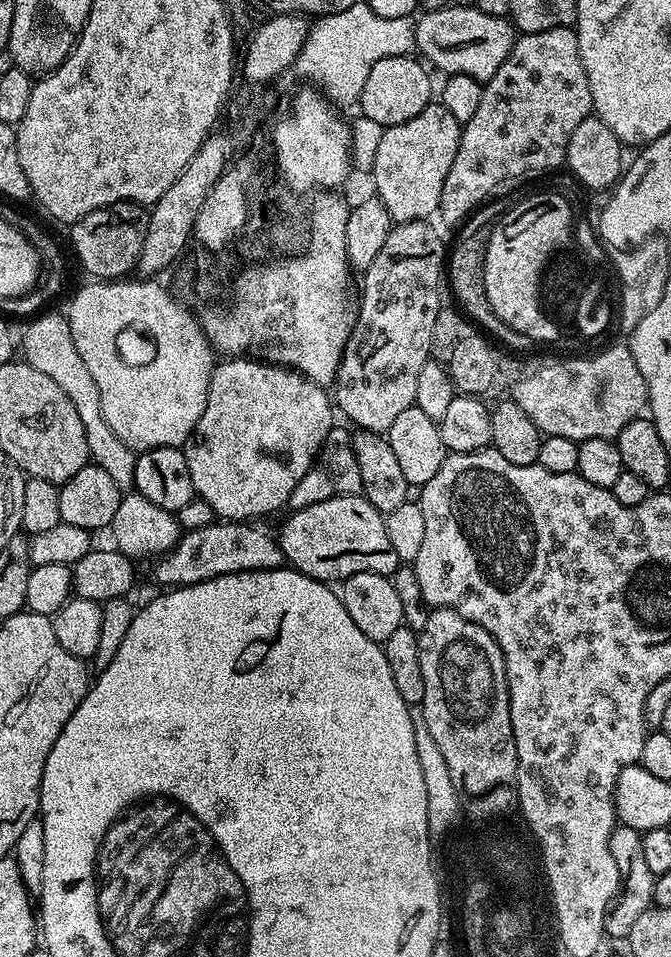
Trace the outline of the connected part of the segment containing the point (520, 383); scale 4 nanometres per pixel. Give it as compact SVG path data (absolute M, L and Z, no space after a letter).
M605 347L604 351L595 354L584 354L584 363L572 359L569 364L556 366L548 362L545 368L537 372L521 375L511 389L511 399L515 400L526 414L530 414L530 422L538 426L544 436L570 438L574 441L590 438L606 438L615 440L616 435L632 420L641 419L642 413L648 408L648 387L642 378L642 370L638 370L638 362L634 362L631 347Z

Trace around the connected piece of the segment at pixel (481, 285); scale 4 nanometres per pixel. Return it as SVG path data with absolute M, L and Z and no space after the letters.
M481 206L469 215L463 224L459 225L456 241L450 244L446 252L446 288L452 291L457 300L459 311L463 312L477 328L483 330L497 345L503 346L509 353L528 352L534 348L534 341L526 338L526 334L518 334L506 322L494 314L490 302L486 298L486 282L484 267L486 266L486 250L490 242L490 234L494 223L494 215L487 206Z

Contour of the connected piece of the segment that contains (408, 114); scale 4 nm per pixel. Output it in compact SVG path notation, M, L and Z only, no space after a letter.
M412 54L391 56L382 58L382 62L374 62L374 67L370 69L370 75L366 78L366 86L362 86L359 115L378 122L384 129L398 126L402 122L410 122L414 114L422 114L425 106L433 103L434 84L432 88L432 80L427 71L429 72L429 69Z

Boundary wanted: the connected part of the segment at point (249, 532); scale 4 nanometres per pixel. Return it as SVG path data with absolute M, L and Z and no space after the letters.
M215 522L202 526L198 529L185 531L175 546L164 553L155 561L157 585L183 586L186 584L197 584L213 580L219 576L229 576L239 572L265 572L275 568L285 567L286 561L280 549L279 539L272 536L264 528L255 528L257 525L252 522Z

